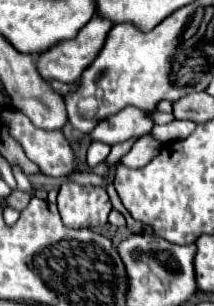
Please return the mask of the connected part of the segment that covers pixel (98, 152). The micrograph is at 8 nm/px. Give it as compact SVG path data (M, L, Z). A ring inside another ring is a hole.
M91 142L89 150L87 150L87 164L93 168L93 166L101 164L107 154L109 154L109 144L105 144L105 142Z

